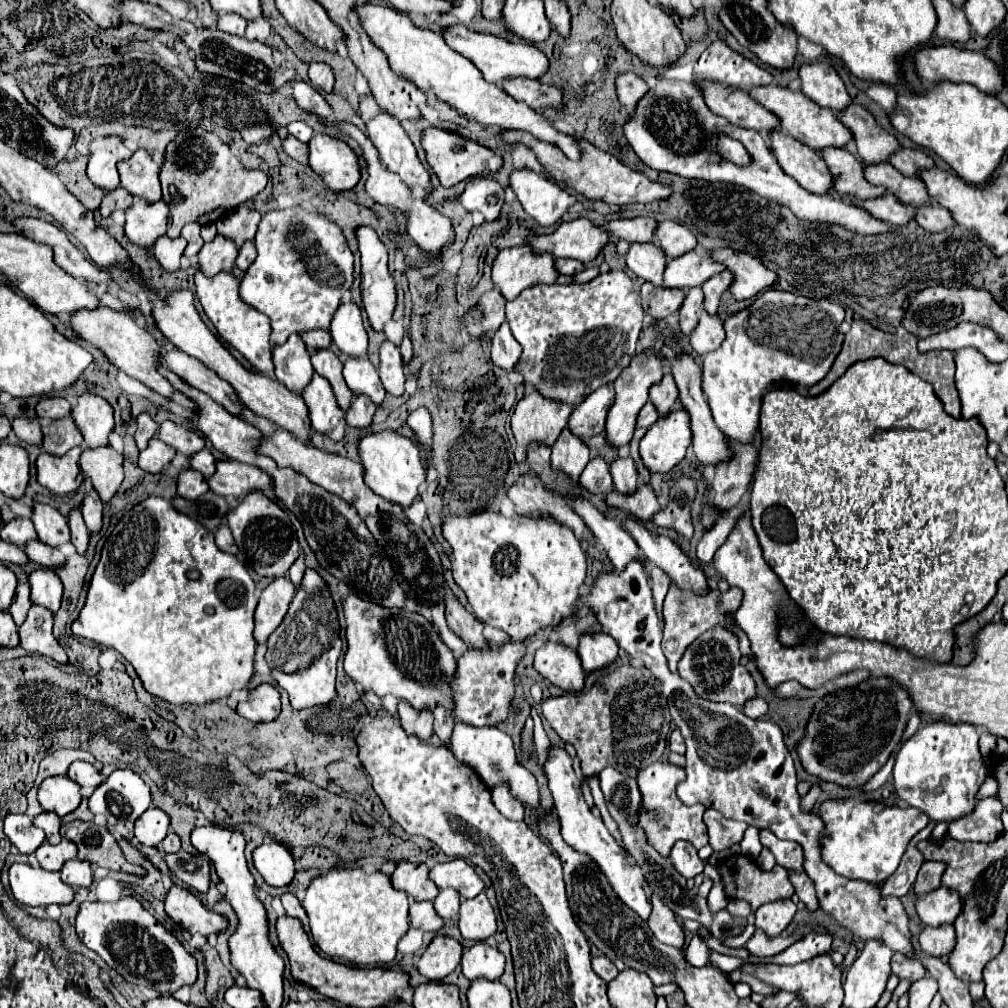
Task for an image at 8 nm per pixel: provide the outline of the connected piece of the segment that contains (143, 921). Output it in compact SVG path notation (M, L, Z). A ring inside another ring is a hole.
M133 896L119 902L83 902L75 926L81 942L131 984L173 994L197 980L197 960Z

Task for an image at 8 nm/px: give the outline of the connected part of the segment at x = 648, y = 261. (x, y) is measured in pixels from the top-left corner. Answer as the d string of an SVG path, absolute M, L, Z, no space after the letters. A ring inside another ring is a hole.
M641 242L641 244L631 244L627 252L627 268L635 272L639 278L653 282L655 286L663 286L663 272L667 264L665 252L657 248L653 242Z

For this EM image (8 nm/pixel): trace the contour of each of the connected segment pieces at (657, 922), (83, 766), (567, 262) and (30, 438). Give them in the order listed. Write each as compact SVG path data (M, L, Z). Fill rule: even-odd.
M653 892L651 894L651 916L647 920L649 928L653 930L653 934L671 946L681 948L683 946L683 928L677 924L677 916L673 914L673 910L661 902L661 898Z
M73 762L69 768L69 778L79 782L83 788L83 794L89 794L89 796L103 782L101 772L89 762Z
M557 258L557 270L559 274L579 274L583 270L583 262L573 258Z
M15 418L13 420L13 432L17 434L19 440L27 442L27 444L41 444L41 426L39 422L33 418Z

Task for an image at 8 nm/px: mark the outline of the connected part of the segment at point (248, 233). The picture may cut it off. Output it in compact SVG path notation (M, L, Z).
M241 204L241 208L235 208L233 212L225 214L225 218L217 222L217 232L235 240L235 244L241 246L247 240L253 240L259 220L261 220L259 212Z

